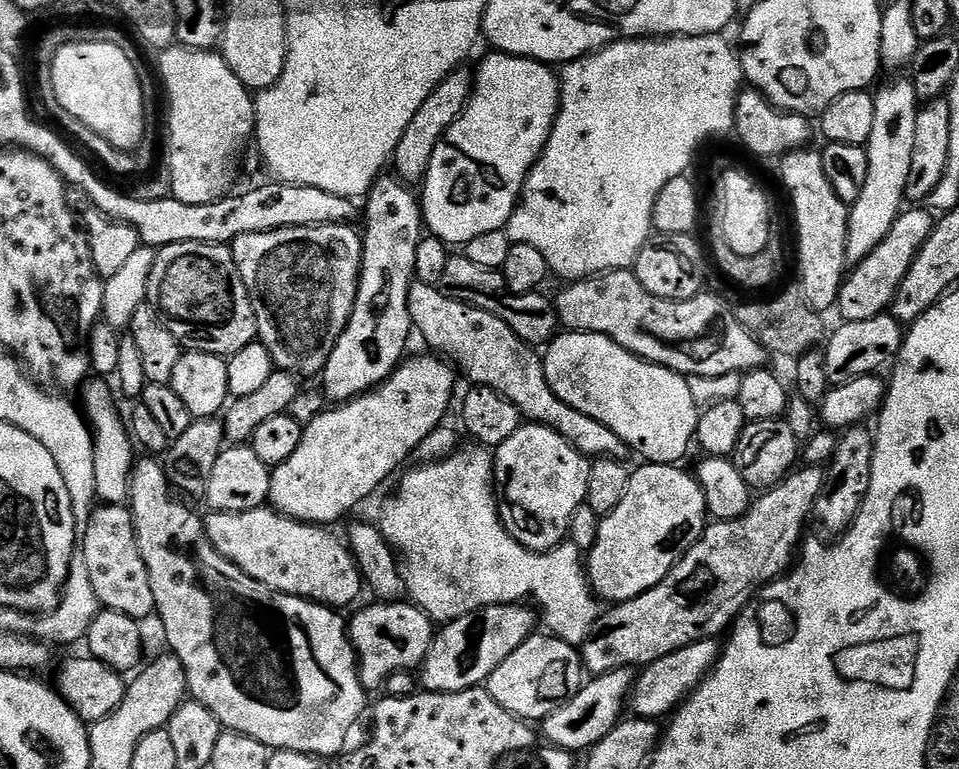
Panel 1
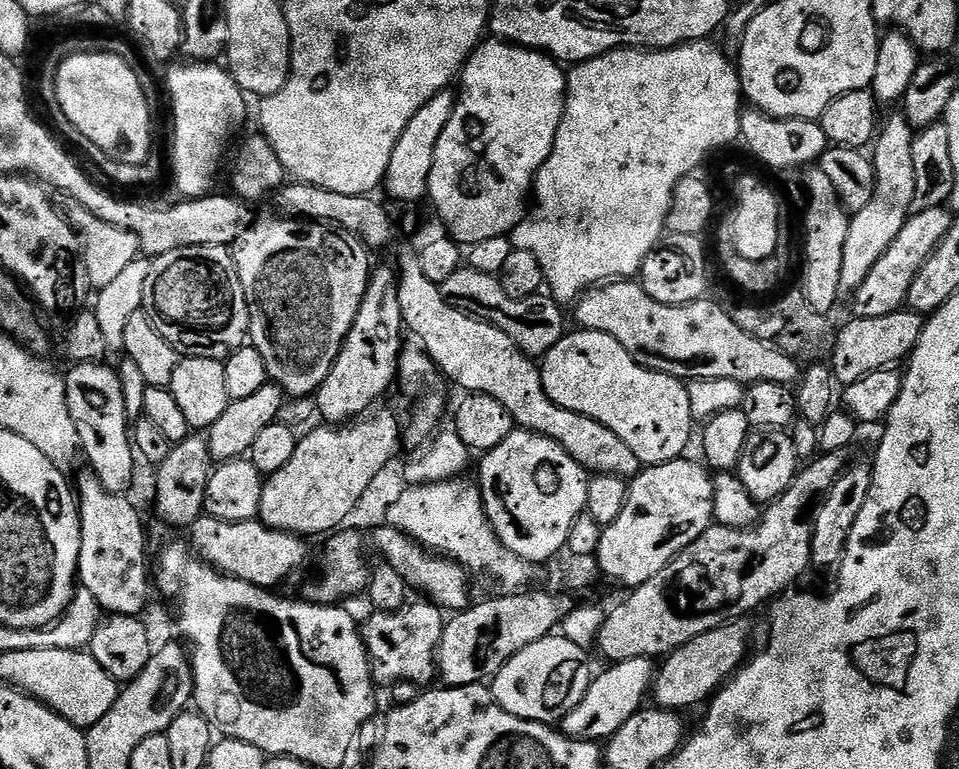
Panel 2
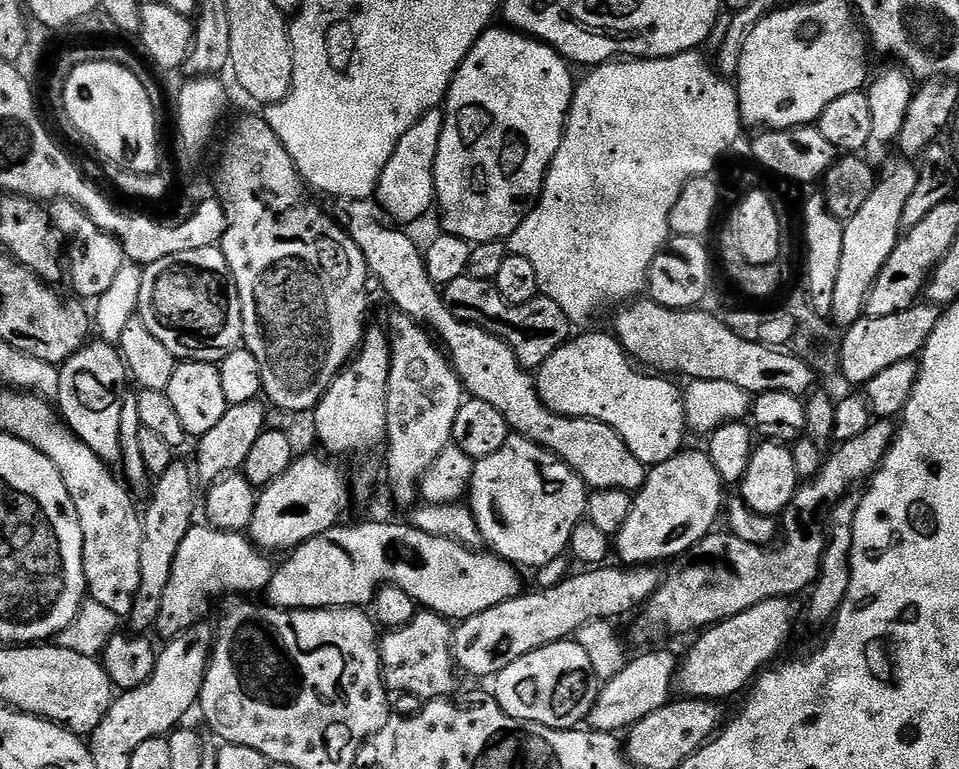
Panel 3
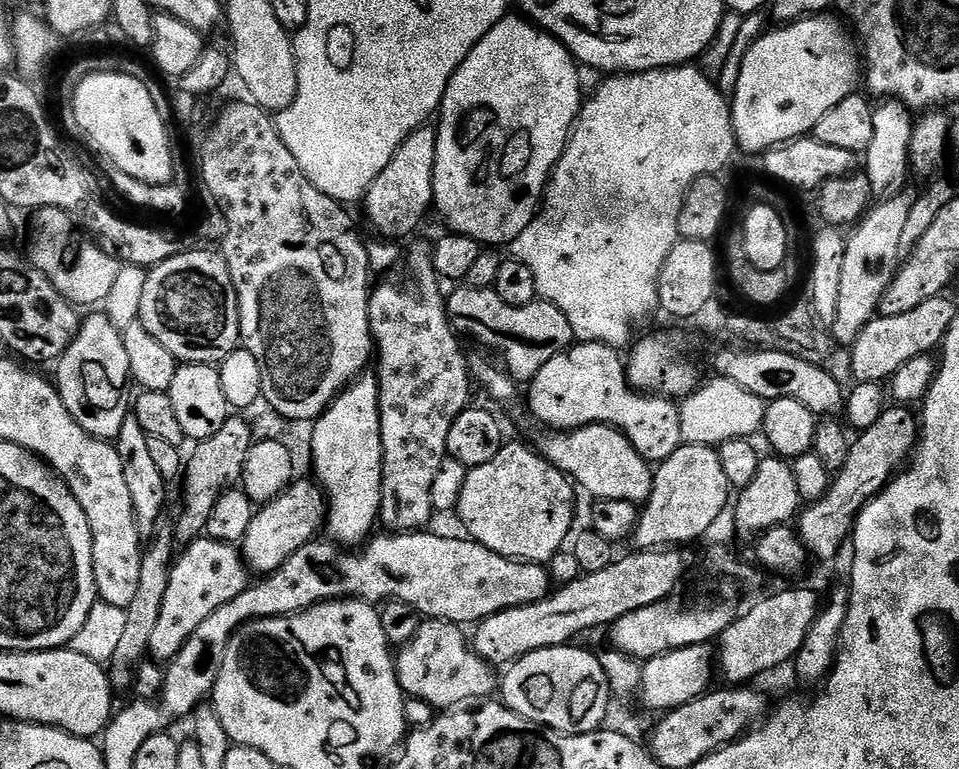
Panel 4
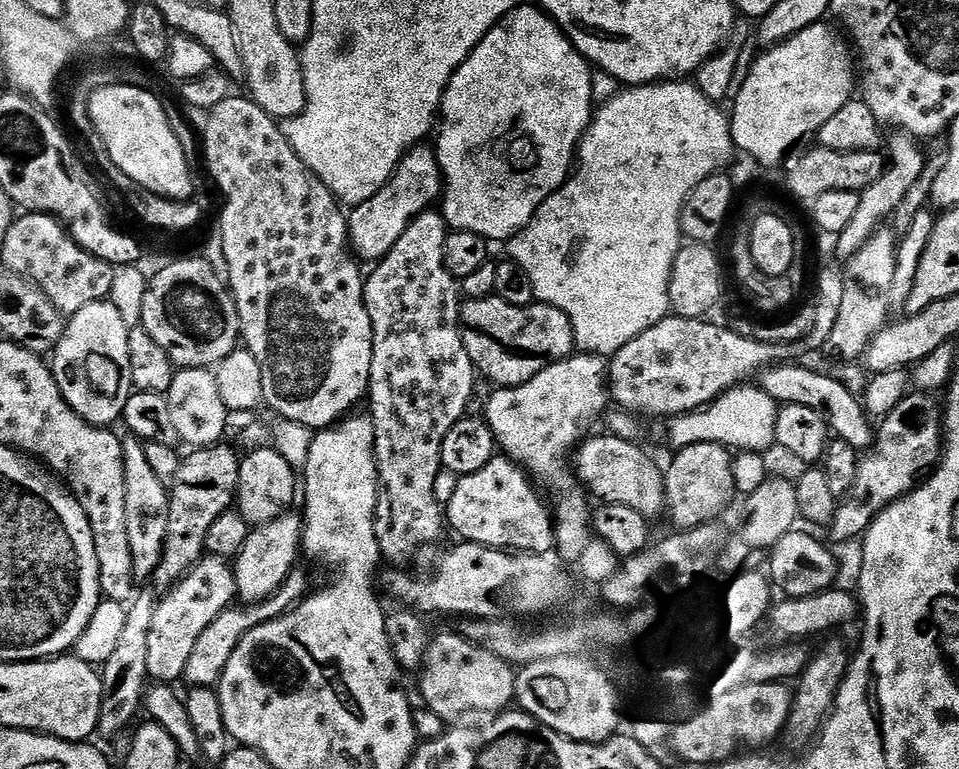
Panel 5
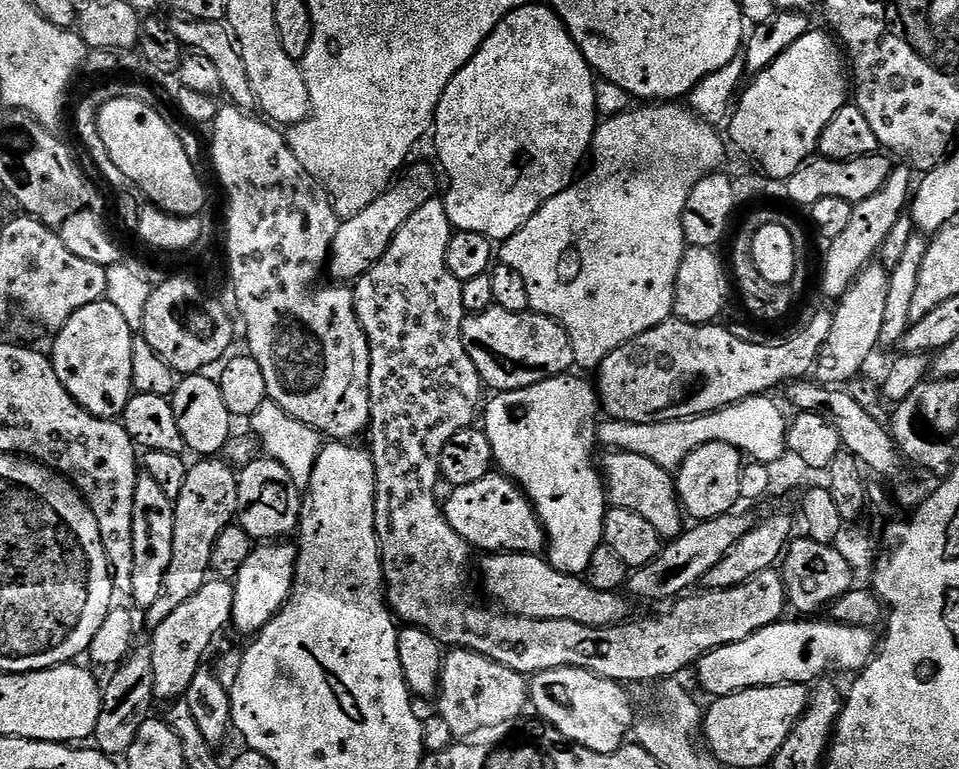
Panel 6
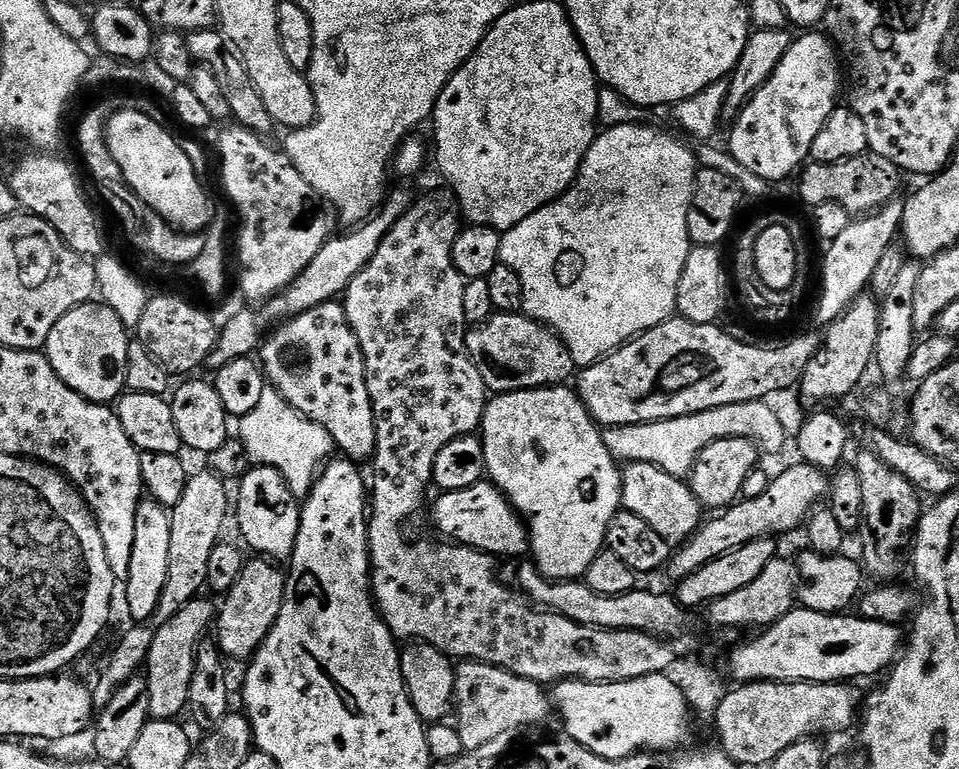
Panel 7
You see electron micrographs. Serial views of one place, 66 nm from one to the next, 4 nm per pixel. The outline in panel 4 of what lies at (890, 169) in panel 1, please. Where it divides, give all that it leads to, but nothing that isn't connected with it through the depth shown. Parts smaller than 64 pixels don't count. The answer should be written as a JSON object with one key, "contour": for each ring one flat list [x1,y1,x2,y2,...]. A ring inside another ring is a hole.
{"contour":[[892,194,881,204,873,203,847,237,842,258,842,282,838,285,838,310,830,326,830,335,839,344,852,345,864,327,876,319,888,284,901,263,902,226,906,226,906,214,910,214,912,200,896,195,900,194]]}

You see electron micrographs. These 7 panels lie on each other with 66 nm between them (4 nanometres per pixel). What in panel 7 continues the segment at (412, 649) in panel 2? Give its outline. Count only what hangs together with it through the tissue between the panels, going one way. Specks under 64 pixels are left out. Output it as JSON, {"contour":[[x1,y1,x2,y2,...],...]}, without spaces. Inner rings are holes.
{"contour":[[477,660,455,665,456,687,454,689,454,727,462,734,465,752,478,750,502,734,510,734,531,724,540,724,550,716,550,696,538,682,522,678,493,664,480,664]]}

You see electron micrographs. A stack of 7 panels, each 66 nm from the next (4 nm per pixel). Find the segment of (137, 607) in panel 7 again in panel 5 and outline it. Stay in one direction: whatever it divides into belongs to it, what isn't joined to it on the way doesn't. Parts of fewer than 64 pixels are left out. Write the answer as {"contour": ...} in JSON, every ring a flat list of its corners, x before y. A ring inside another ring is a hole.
{"contour":[[128,434,123,437,124,449,122,462,126,470,126,530,130,537,130,556,134,558,134,575,137,581,148,582,153,579,158,566,162,562,162,550,166,529,170,523,169,485,154,474,150,461,146,458,144,441]]}

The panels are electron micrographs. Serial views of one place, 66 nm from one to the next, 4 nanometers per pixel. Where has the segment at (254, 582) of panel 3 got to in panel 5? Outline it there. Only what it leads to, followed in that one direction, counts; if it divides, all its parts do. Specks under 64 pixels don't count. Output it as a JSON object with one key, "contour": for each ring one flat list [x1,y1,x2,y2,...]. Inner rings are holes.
{"contour":[[208,554,157,603,154,622,150,626,146,658,148,675,153,681,172,684,183,677,186,662,190,662,190,654,194,654,198,638,202,638,202,630,206,630,206,626,214,622,214,618,218,618,220,611,229,607,228,595,233,595,235,582,233,565,223,556]]}

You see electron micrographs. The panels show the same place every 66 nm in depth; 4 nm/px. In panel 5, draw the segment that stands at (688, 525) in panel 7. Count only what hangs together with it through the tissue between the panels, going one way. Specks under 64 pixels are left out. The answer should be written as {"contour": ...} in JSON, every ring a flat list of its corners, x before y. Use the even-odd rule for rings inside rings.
{"contour":[[611,434,603,435,589,435,574,453,574,471,580,483,595,499,597,496,597,501,630,506,630,510,638,510,638,514,649,518,663,517,666,512,666,486,662,468,639,448,639,443]]}

